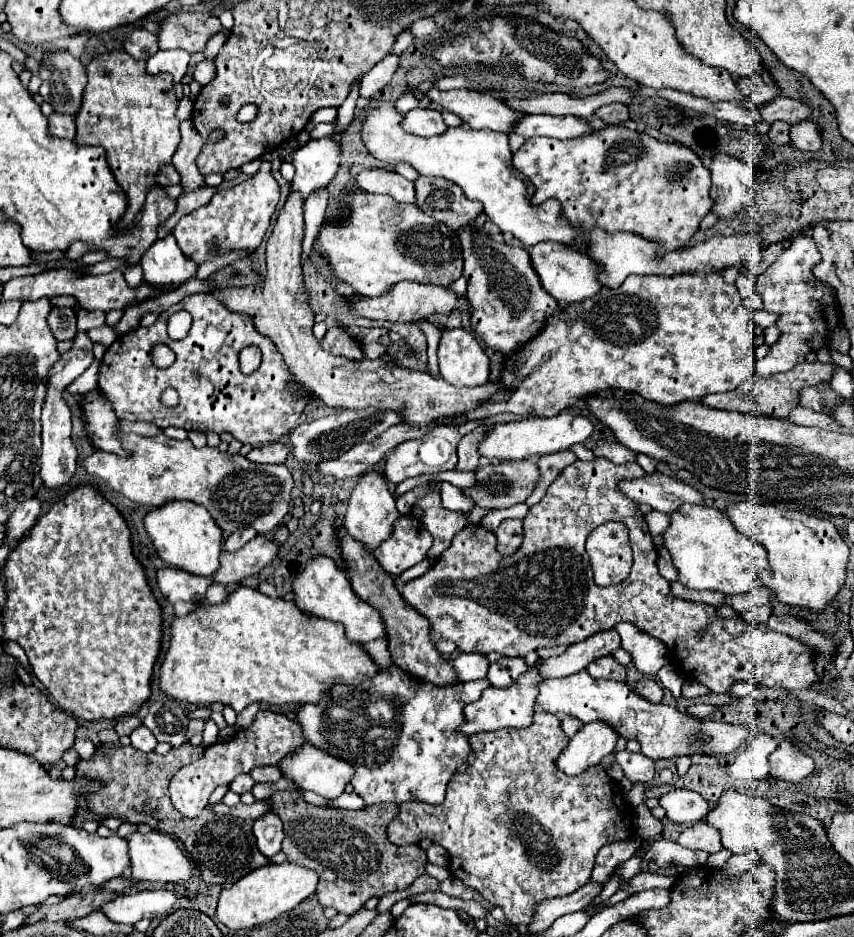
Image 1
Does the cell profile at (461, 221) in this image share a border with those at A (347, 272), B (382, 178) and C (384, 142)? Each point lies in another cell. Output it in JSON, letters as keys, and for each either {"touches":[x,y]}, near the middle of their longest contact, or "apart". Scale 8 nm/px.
{"A":{"touches":[435,219]},"B":{"touches":[414,192]},"C":{"touches":[458,185]}}

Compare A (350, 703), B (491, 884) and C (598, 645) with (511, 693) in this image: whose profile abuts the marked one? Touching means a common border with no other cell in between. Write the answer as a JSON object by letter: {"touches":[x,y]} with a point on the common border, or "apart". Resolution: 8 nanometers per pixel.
{"A":{"touches":[464,713]},"B":{"touches":[507,728]},"C":{"touches":[539,673]}}

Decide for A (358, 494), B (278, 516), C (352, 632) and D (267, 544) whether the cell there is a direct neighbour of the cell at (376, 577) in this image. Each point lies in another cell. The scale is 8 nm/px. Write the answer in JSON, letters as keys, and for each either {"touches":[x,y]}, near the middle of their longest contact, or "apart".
{"A":{"touches":[357,540]},"B":"apart","C":{"touches":[366,602]},"D":"apart"}

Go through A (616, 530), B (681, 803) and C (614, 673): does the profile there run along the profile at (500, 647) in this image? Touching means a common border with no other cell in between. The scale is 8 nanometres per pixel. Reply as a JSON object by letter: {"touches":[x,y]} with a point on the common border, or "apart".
{"A":{"touches":[590,562]},"B":"apart","C":"apart"}

